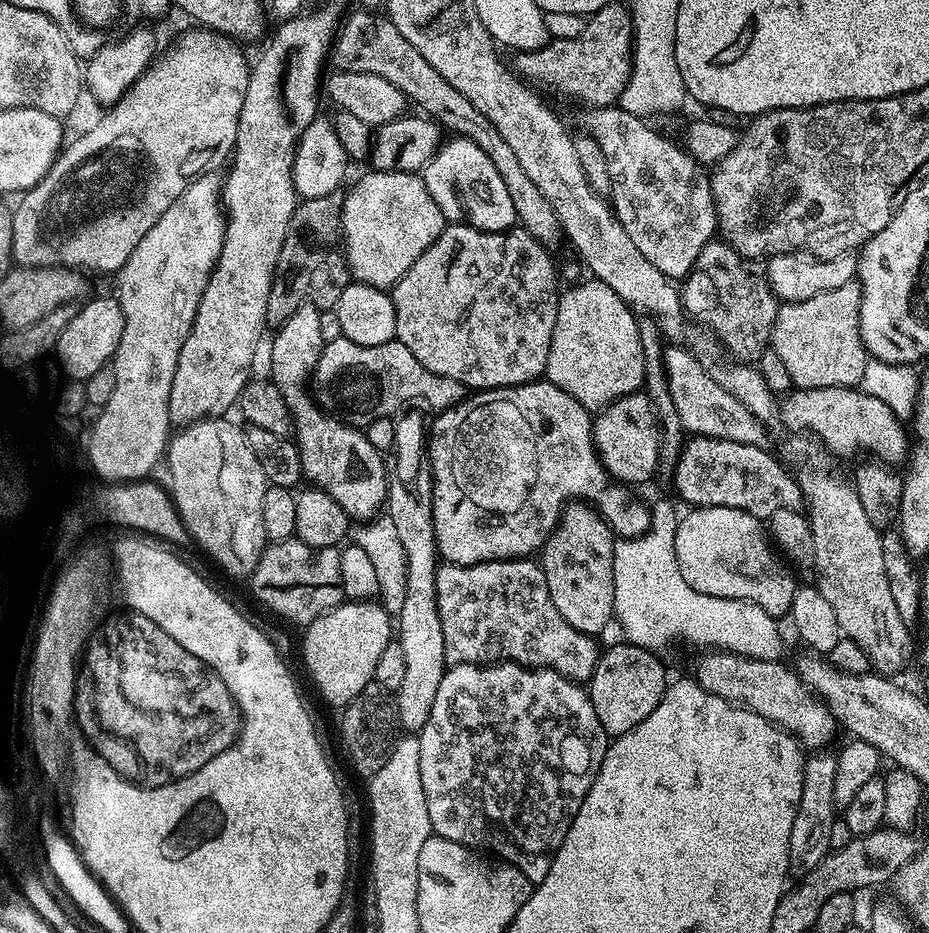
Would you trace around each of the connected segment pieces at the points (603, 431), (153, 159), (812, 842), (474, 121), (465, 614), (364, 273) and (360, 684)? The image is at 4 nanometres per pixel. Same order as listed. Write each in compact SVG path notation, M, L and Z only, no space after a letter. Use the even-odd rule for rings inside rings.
M643 391L632 392L603 409L593 419L592 437L609 477L622 484L644 484L661 467L660 422L652 400Z
M209 31L188 32L168 53L155 63L148 73L131 88L131 91L115 105L100 122L94 127L82 133L76 141L69 143L56 157L56 162L34 187L28 189L19 197L20 205L15 205L13 221L12 246L14 260L17 265L29 268L46 268L49 266L63 266L77 270L92 272L119 273L120 267L128 261L133 251L150 230L154 230L154 224L174 206L174 202L187 188L199 177L216 170L220 163L231 157L232 149L236 146L238 134L238 118L242 114L242 102L246 98L246 86L248 85L249 61L244 61L244 56L235 48L233 41L223 38Z
M816 750L805 759L804 781L802 782L802 798L798 802L798 810L794 814L794 827L790 830L790 846L788 847L788 867L793 873L803 874L814 870L829 852L830 826L838 819L838 809L834 802L834 774L838 771L836 756L828 750Z
M349 11L340 22L340 28L336 31L330 49L331 63L336 63L335 67L341 72L357 72L358 74L378 74L386 78L386 82L391 82L393 86L398 86L413 105L416 104L423 115L433 119L440 125L441 129L450 131L456 136L464 136L468 140L473 140L494 162L498 174L502 174L502 182L506 182L506 190L510 190L510 202L514 202L516 219L519 227L529 232L539 244L549 250L556 250L560 240L562 244L562 229L558 222L558 214L546 202L542 190L530 182L526 175L526 170L518 163L518 157L514 155L514 150L498 134L498 130L486 118L486 114L480 113L475 106L470 103L470 98L462 98L418 50L414 50L411 42L406 42L402 38L402 33L398 31L398 26L388 19L387 15L379 14L375 16L372 12L352 12Z
M532 558L491 560L485 564L448 564L436 570L438 618L442 618L442 638L446 638L446 658L454 664L522 664L525 668L549 668L568 680L592 679L601 649L593 637L582 634L554 610L544 569Z
M368 170L352 189L347 189L340 219L342 247L348 258L351 279L375 288L391 290L400 281L402 274L406 274L406 270L410 270L410 266L414 266L422 253L444 233L445 227L442 210L438 210L438 202L430 198L430 190L426 190L423 175Z
M375 599L354 600L331 608L303 632L304 664L321 698L328 704L347 706L363 696L373 683L374 666L378 666L382 650L393 643L394 620Z

